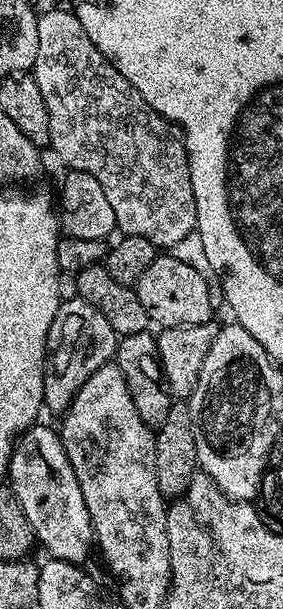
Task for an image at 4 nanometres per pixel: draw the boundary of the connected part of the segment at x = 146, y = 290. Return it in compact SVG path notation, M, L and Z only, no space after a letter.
M158 255L148 266L148 271L140 275L136 292L155 326L199 325L215 316L214 301L210 298L210 285L206 280L207 274L196 271L196 267L188 267L188 263L180 263L180 259L172 255Z

